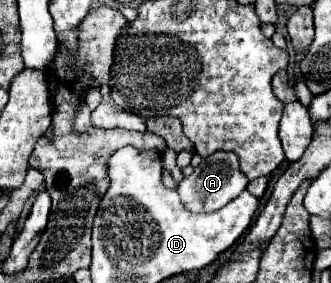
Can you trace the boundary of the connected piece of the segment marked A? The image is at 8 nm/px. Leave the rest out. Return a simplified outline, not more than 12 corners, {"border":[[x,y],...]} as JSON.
{"border":[[214,152],[178,184],[190,212],[216,212],[246,188],[232,152]]}

